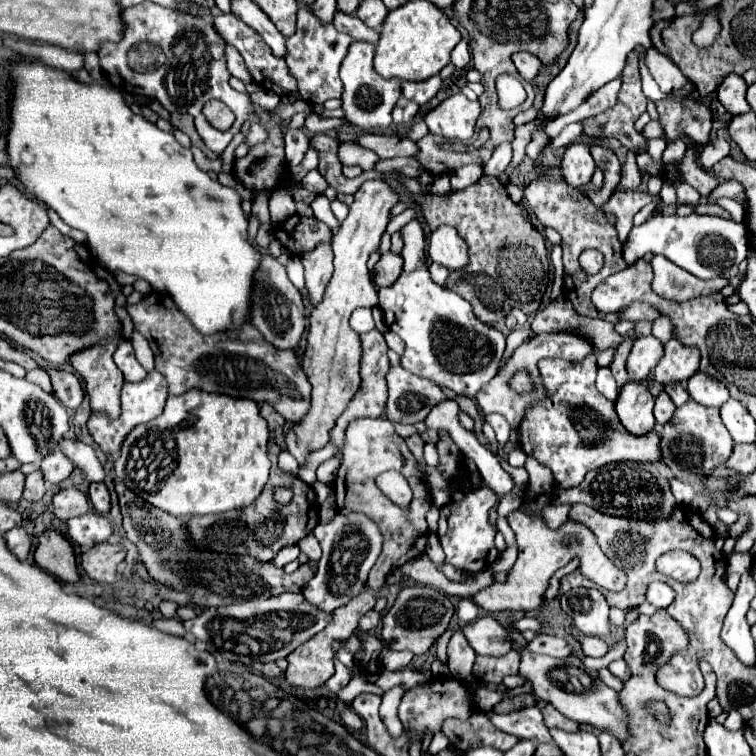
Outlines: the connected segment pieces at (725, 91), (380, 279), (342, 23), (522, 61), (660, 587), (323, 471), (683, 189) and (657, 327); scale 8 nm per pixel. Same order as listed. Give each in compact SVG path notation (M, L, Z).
M729 74L717 88L717 98L723 104L723 108L735 116L751 110L749 102L745 100L745 92L747 92L745 80L737 74Z
M393 252L381 254L381 258L379 258L373 270L374 283L379 288L391 286L391 282L395 282L395 278L399 278L401 266L403 266L403 260L401 260L399 254L393 254Z
M337 12L335 18L333 18L333 24L339 32L345 32L349 34L353 40L367 40L367 42L377 42L379 40L379 34L365 26L355 14L345 14L345 12Z
M519 52L519 54L513 54L513 62L517 66L517 72L521 74L521 78L525 78L527 82L533 82L535 76L539 74L541 70L541 60L529 52Z
M651 582L647 596L645 596L645 600L653 604L655 608L667 608L673 602L673 598L675 598L673 590L663 582Z
M331 458L323 462L316 470L317 479L324 483L333 481L335 478L335 470L338 470L339 467L340 460L337 458Z
M677 180L675 182L675 190L677 190L677 202L679 204L691 204L695 206L699 200L701 200L701 194L695 192L695 188L691 184L687 184L685 180Z
M661 316L661 318L657 318L653 322L653 336L657 336L663 344L671 338L671 330L673 330L673 326L671 326L671 322L665 316Z

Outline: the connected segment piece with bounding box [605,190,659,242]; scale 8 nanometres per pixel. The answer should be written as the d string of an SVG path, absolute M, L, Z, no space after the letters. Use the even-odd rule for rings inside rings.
M615 190L613 192L613 196L605 204L605 210L617 216L617 232L621 236L621 242L625 242L629 230L633 228L633 216L649 202L659 204L659 198L653 198L647 192L637 192L637 190Z

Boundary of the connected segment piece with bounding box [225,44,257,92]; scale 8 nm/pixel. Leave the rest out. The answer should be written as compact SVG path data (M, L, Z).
M225 44L225 62L227 62L227 70L229 70L233 76L241 78L241 80L247 84L247 92L255 92L255 90L257 90L255 84L251 82L249 74L247 74L247 68L243 66L241 54L239 54L239 52L235 50L235 46L231 46L231 44Z

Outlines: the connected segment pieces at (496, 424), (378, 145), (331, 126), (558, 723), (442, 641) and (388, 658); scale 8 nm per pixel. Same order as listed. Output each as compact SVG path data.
M487 414L485 416L485 422L495 430L497 442L501 446L505 446L505 442L509 440L509 434L511 434L511 424L503 416L499 416L499 414Z
M361 132L357 136L359 146L369 148L377 152L381 158L395 158L395 156L413 156L415 154L415 142L401 136L389 136L389 134L371 134Z
M311 114L305 118L305 130L309 130L311 134L321 134L321 132L331 132L331 130L339 130L341 128L341 120L339 118L327 118L327 116L319 116L319 114Z
M543 706L543 716L545 716L545 724L549 728L563 728L567 732L577 732L581 728L577 722L563 718L563 714L559 714L559 710L555 710L553 706Z
M447 630L439 640L437 640L437 658L439 658L439 662L443 664L443 666L447 666L447 642L449 642L449 638L451 638L451 630Z
M391 648L383 650L383 666L385 668L403 668L401 662L411 662L411 652L393 652Z

